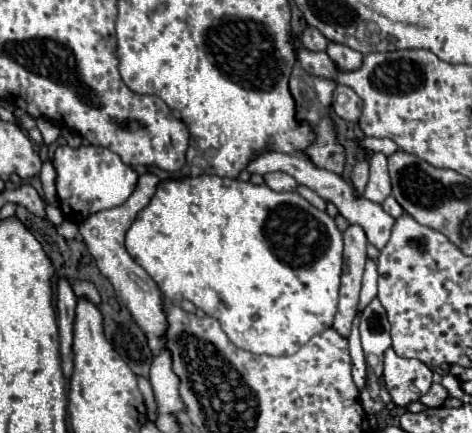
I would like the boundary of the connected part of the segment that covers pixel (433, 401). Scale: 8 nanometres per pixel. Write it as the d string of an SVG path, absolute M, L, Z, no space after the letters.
M432 385L432 389L420 399L424 405L428 405L428 407L440 407L444 401L448 399L448 391L442 387L442 385Z

